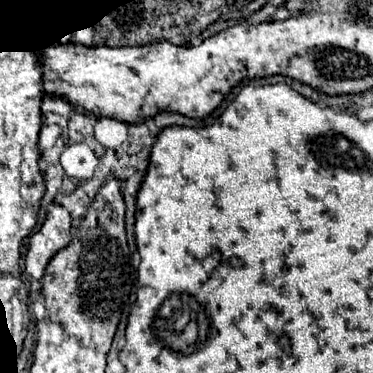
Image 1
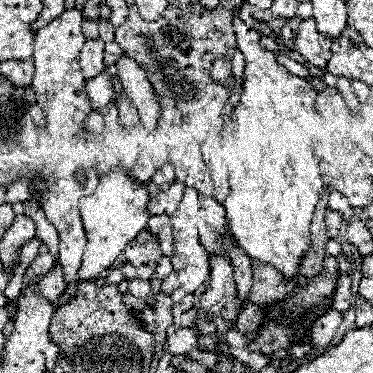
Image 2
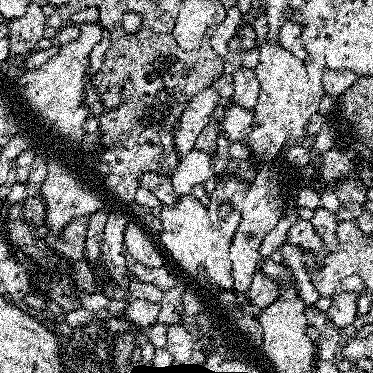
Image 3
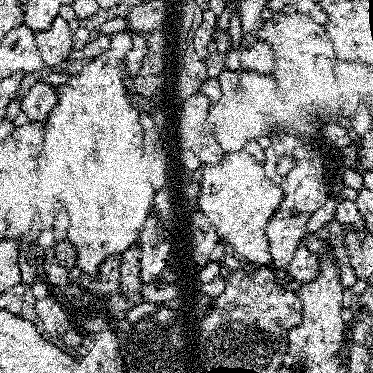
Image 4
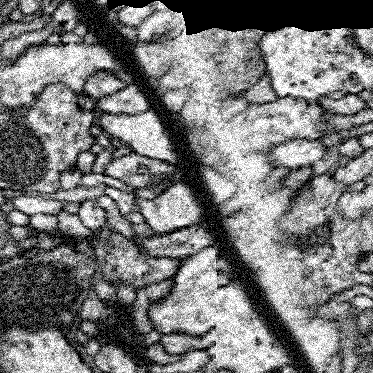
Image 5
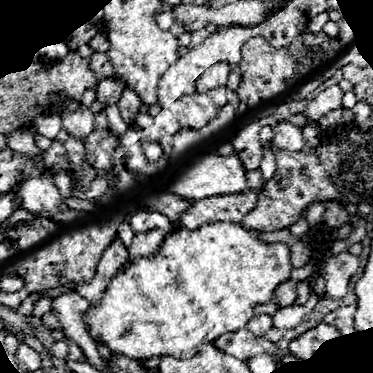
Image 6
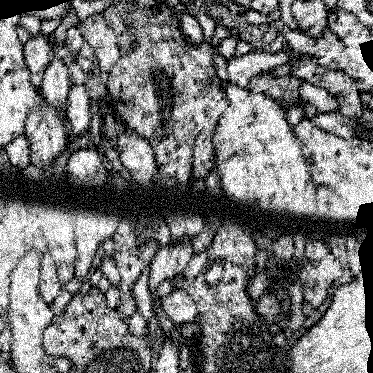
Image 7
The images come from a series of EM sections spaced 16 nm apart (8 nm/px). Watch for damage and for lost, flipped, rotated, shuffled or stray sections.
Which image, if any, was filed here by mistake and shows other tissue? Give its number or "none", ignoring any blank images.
1

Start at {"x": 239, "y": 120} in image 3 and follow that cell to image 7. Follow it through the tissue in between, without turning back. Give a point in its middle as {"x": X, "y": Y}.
{"x": 86, "y": 170}

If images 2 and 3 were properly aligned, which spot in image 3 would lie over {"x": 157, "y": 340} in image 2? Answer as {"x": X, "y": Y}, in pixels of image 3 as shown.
{"x": 195, "y": 310}

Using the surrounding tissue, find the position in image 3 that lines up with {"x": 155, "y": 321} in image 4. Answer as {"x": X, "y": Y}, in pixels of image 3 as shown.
{"x": 88, "y": 329}

